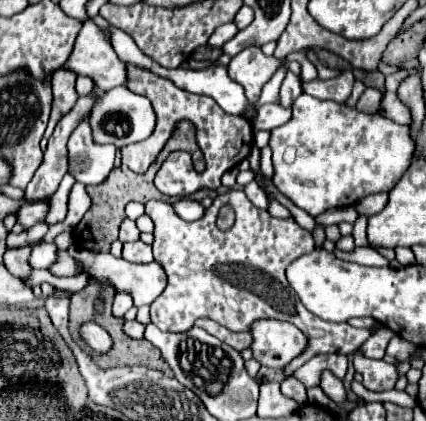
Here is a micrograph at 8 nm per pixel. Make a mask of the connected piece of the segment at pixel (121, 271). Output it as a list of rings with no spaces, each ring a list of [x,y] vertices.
[[[76,245],[68,247],[68,253],[84,263],[84,269],[90,277],[98,279],[98,281],[106,281],[108,285],[114,285],[116,291],[128,291],[134,297],[134,305],[142,307],[142,305],[150,305],[166,287],[166,275],[164,269],[158,261],[152,261],[150,265],[136,265],[136,263],[128,263],[126,259],[118,259],[112,253],[92,253],[86,249],[78,249]]]

